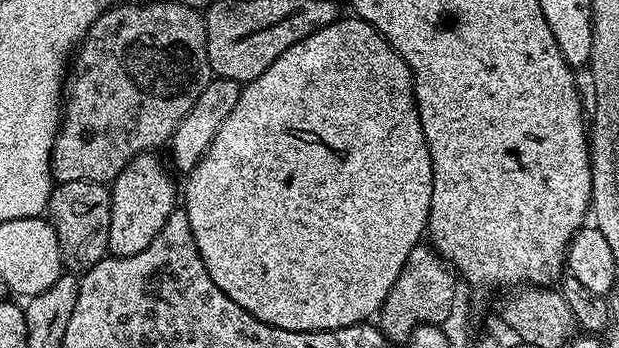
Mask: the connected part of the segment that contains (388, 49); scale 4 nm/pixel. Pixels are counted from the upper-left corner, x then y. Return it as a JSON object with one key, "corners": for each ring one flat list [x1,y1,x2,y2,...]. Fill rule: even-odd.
{"corners":[[338,17,330,25,310,33,310,37,302,37,302,41,298,41,298,45,290,45,290,49,286,49,286,53,278,56,274,65,270,65,270,69,266,69,266,73,254,77,254,81,241,86,238,102,234,105,234,109,230,109,230,117,226,117,226,121,222,121,222,129,218,129,214,141,210,141,206,153,198,161,198,165,194,165,194,169,187,172,185,179,188,180,182,183,182,210,190,221,190,233,194,233,194,245,198,245,198,253,206,265,206,273,210,273,210,281,214,281,214,285,218,285,218,289,222,289,222,293,226,293,226,297,230,297,230,301,242,305,242,309,246,309,246,313,250,313,258,321,276,326,278,329,330,331,363,324,365,321,371,320,368,319,371,315,373,318,379,312,394,285,394,281,398,281,398,273,402,273,402,265,406,265,406,257,410,257,410,249,414,249,422,242,428,229,430,197,434,189,434,169,432,168,430,149,426,145,426,137,422,133,422,121,418,117,416,95,412,92,412,71,406,65,406,61,402,61,399,53,366,21,355,17,349,17,349,19]]}

